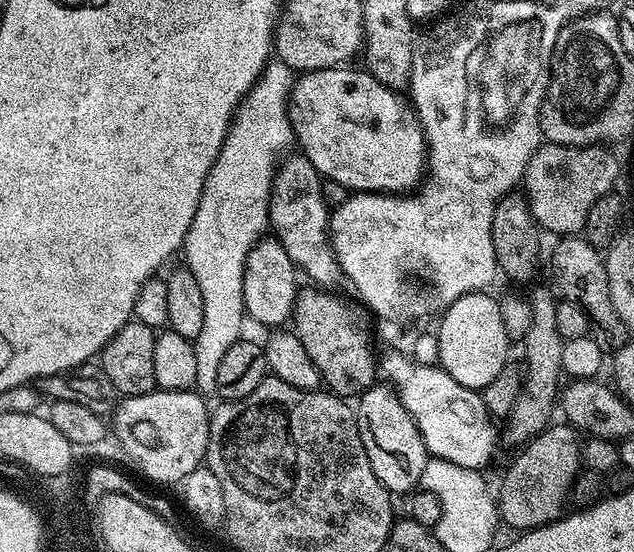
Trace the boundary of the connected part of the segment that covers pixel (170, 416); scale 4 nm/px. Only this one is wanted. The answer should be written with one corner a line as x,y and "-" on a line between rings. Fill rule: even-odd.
155,389
143,395
132,395
123,398
113,412
112,427
116,430
116,437
125,442
129,458
151,479
154,483
171,483
177,485
181,480
194,470
203,466
206,458
206,446
210,436
211,408
206,408
203,396
197,390
188,391
163,391

